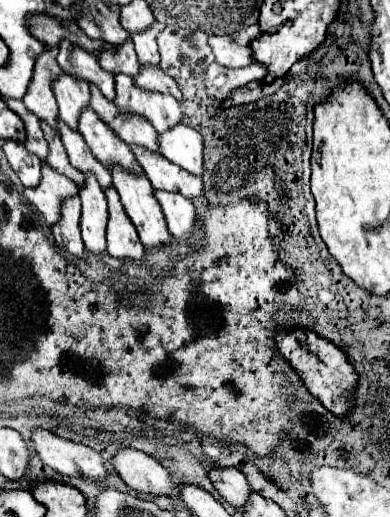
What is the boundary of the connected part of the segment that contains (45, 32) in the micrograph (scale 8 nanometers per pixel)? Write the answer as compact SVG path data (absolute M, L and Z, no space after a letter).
M33 16L29 18L29 30L33 30L31 34L47 46L59 46L59 42L69 40L73 46L81 46L91 54L99 54L101 50L115 50L113 44L91 40L75 22L59 22L47 16Z

